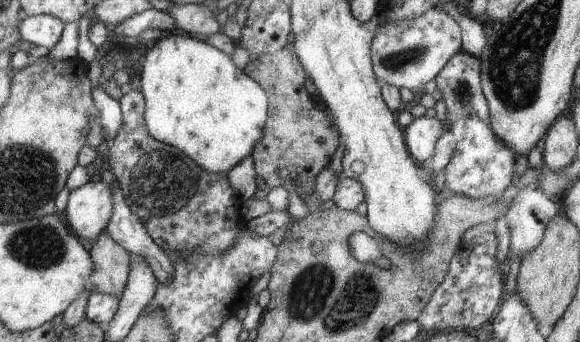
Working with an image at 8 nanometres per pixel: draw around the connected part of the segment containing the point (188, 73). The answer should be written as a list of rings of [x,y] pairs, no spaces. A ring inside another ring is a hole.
[[[160,37],[144,53],[140,73],[140,88],[145,99],[147,131],[161,143],[179,148],[199,167],[213,173],[223,173],[238,165],[247,154],[253,154],[266,118],[266,93],[255,80],[247,76],[227,57],[227,54],[201,41],[187,37]]]

